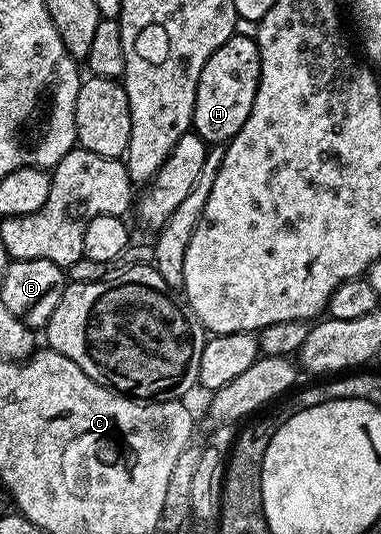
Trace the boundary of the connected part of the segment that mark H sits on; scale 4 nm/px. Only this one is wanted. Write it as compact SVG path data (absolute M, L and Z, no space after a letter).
M234 34L228 38L218 50L206 61L206 69L202 69L202 77L198 77L198 93L194 101L194 117L192 118L192 131L201 135L209 145L224 145L233 139L246 125L246 117L250 117L250 109L254 105L254 97L260 80L260 50L255 38Z

